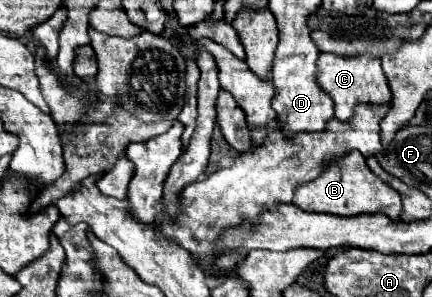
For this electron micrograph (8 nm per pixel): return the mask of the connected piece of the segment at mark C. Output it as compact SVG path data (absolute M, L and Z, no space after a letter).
M323 52L319 56L319 86L333 98L335 102L335 116L339 120L349 120L353 116L353 110L361 102L369 104L385 104L391 100L391 90L387 84L387 78L381 68L381 58L373 58L371 54L363 54L357 58L341 58L337 54Z

